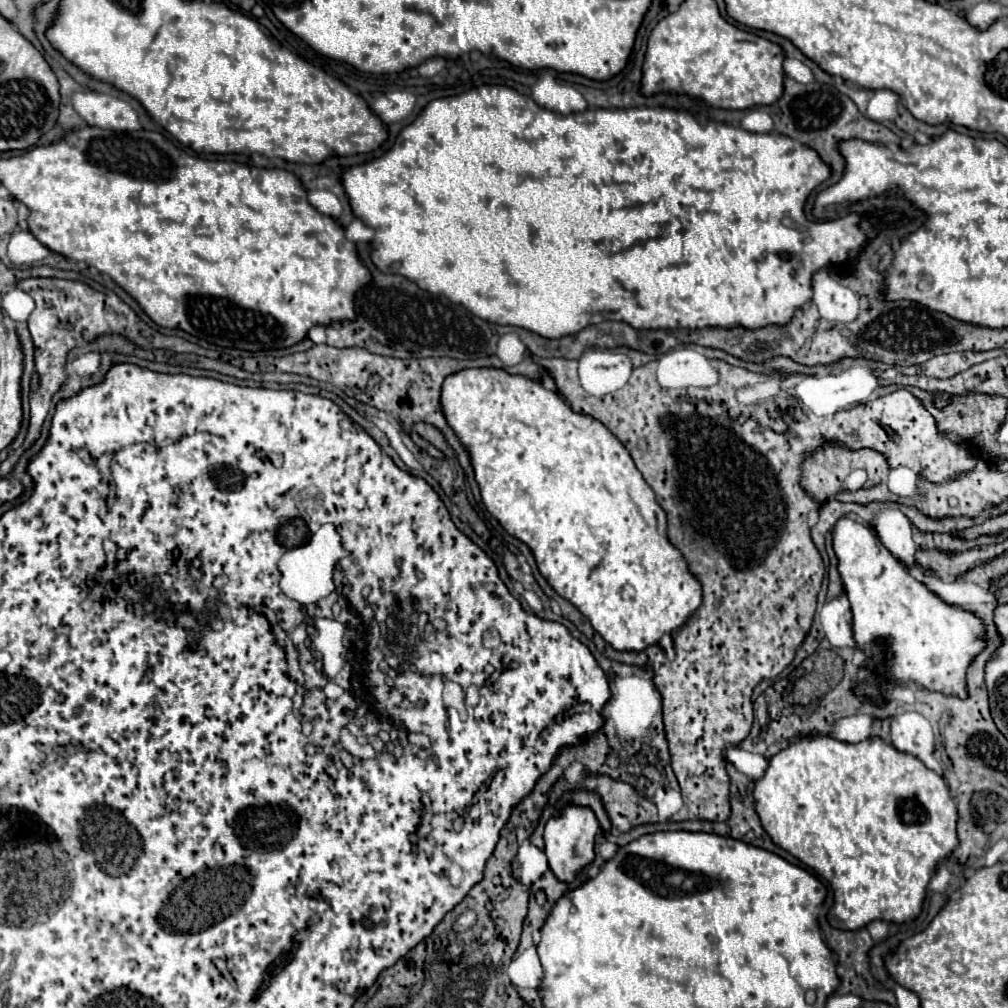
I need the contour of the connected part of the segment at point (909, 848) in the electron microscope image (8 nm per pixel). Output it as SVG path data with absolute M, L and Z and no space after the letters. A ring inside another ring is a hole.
M827 735L801 737L799 741L789 743L785 749L777 751L775 755L769 757L765 775L759 781L755 781L755 785L753 785L753 797L755 797L755 811L761 819L761 825L769 833L773 843L779 845L781 849L789 851L793 857L797 857L807 867L813 867L813 871L817 875L821 875L831 885L833 905L827 913L827 921L829 921L831 927L837 927L837 929L855 931L855 929L861 929L861 927L865 927L867 923L871 923L875 919L895 921L895 923L915 919L921 913L925 891L927 891L929 879L935 873L937 861L941 857L947 857L957 845L957 833L955 833L957 805L955 805L953 797L949 795L949 789L947 789L943 777L939 777L935 771L927 769L917 757L911 757L909 753L899 753L891 743L885 743L879 737L871 737L871 739L865 739L865 741L855 743L855 745L837 741L837 739L827 737Z

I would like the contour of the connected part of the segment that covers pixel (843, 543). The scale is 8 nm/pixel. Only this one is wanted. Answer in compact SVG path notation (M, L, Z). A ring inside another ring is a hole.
M841 517L835 527L833 527L833 549L837 555L837 569L843 579L843 587L847 589L847 597L851 601L853 609L853 631L855 631L855 641L859 651L867 661L863 665L869 667L869 677L867 671L863 671L859 677L863 679L861 685L857 687L857 693L867 695L875 699L877 703L883 703L881 693L877 691L877 681L885 679L899 679L899 681L913 681L917 685L923 685L925 689L931 691L941 691L945 695L957 695L957 697L967 697L967 685L963 685L963 677L967 673L967 665L971 657L983 651L985 641L983 641L983 621L977 619L973 613L961 611L955 605L947 605L941 601L933 591L929 591L923 583L913 579L909 571L885 549L885 545L875 537L875 531L863 523L857 523L853 519ZM881 659L885 663L885 675L875 675L873 673L873 663L881 665Z

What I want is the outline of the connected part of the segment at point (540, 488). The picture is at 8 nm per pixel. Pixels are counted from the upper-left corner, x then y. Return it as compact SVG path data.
M495 367L463 369L457 373L451 373L441 385L441 411L443 411L449 427L459 437L459 441L467 447L467 453L469 453L469 459L471 459L471 465L475 471L475 481L481 489L481 497L483 497L487 511L501 523L501 527L509 535L517 537L533 551L537 567L539 567L541 575L547 579L547 583L561 597L571 601L591 621L593 629L609 645L613 645L617 651L643 651L647 645L659 643L663 633L673 633L699 607L699 601L701 601L699 581L695 581L695 577L687 569L687 563L683 561L683 557L679 557L679 551L667 541L667 535L665 535L667 517L665 517L663 509L659 507L659 503L655 501L655 493L645 483L643 475L635 467L635 463L633 463L631 455L627 453L627 449L623 447L623 443L601 421L593 419L591 415L575 413L571 409L571 405L563 397L559 397L559 393L547 391L545 387L541 387L541 383L537 383L529 377L523 377L523 375L511 375L511 373L507 373L503 369L495 369Z

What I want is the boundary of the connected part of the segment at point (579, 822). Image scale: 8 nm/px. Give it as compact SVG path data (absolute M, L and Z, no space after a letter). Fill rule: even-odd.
M567 805L559 817L551 817L545 825L545 835L547 839L545 845L545 855L549 859L551 871L557 875L561 881L573 881L575 873L579 873L587 863L595 859L595 837L599 833L599 821L595 813L589 807L579 807L579 805Z

